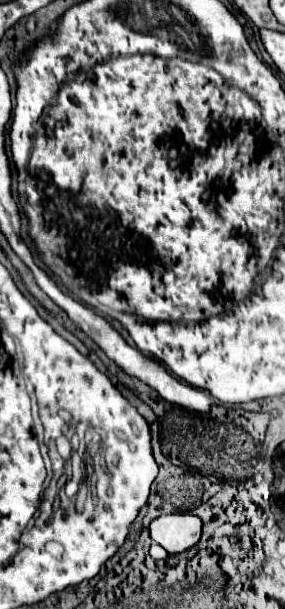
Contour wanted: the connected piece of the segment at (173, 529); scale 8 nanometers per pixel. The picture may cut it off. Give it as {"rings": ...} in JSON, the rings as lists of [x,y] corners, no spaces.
{"rings":[[[190,513],[162,515],[150,523],[150,537],[170,555],[182,553],[202,537],[202,519]]]}

